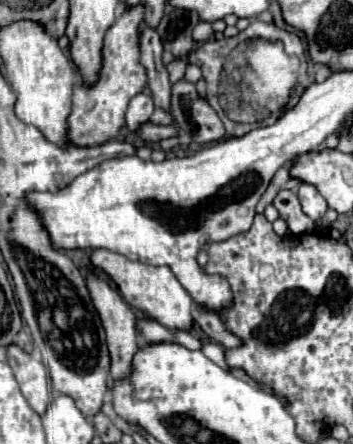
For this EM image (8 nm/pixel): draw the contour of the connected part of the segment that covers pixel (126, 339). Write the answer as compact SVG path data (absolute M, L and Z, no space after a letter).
M88 273L86 275L88 281L88 289L94 301L94 307L102 319L104 331L106 331L106 345L110 351L110 359L112 359L112 379L122 381L128 379L132 375L132 359L134 355L140 351L140 341L138 341L138 333L136 333L136 313L130 309L130 305L120 297L118 291L114 291L110 285L106 285L104 281L100 281L96 275Z

